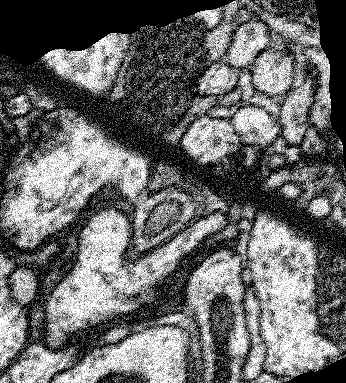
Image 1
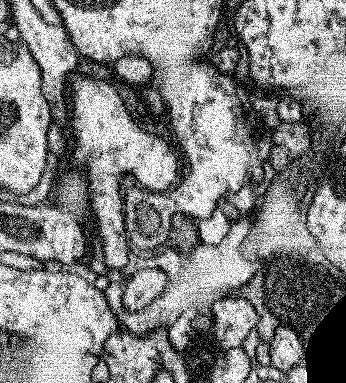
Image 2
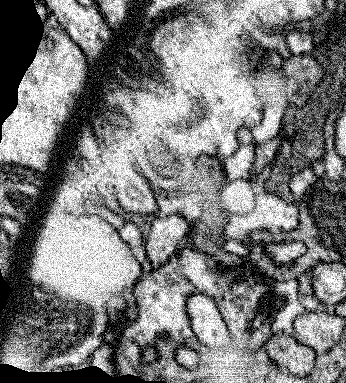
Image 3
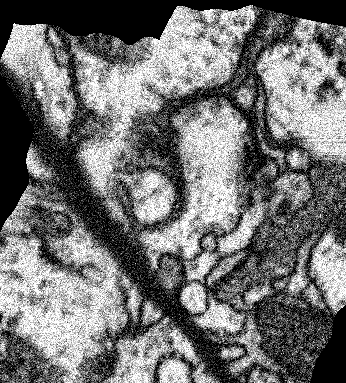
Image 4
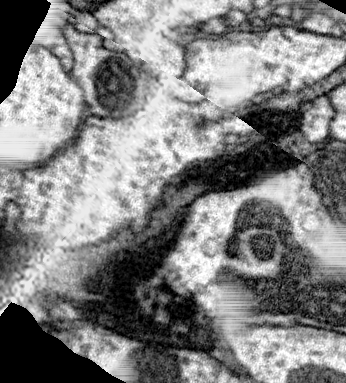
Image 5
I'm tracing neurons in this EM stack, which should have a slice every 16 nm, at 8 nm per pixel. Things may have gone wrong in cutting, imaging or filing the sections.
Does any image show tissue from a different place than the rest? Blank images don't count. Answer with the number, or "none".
5

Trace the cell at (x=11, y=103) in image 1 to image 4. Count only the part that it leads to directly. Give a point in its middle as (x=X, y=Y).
(x=298, y=158)

